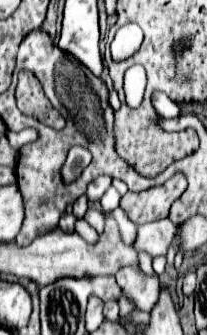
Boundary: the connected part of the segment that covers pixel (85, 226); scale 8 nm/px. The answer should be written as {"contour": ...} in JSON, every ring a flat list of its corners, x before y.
{"contour":[[77,219,77,221,75,221,75,233,81,235,81,237,83,237,85,241,89,241,89,243,93,243,93,241,99,239,97,231,95,231,85,219]]}

